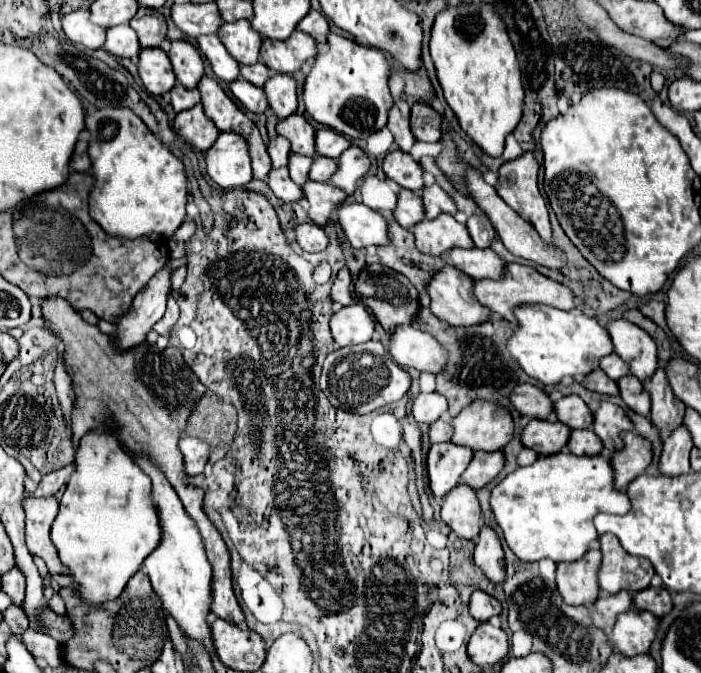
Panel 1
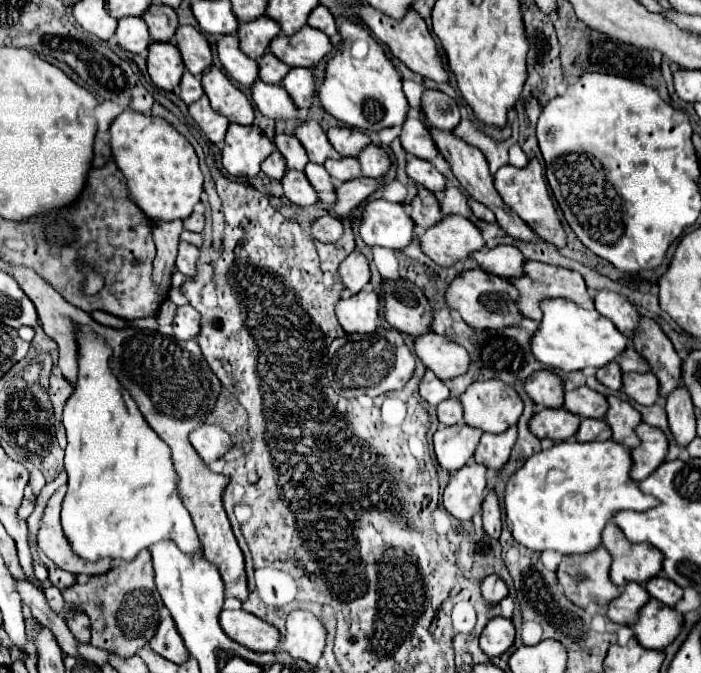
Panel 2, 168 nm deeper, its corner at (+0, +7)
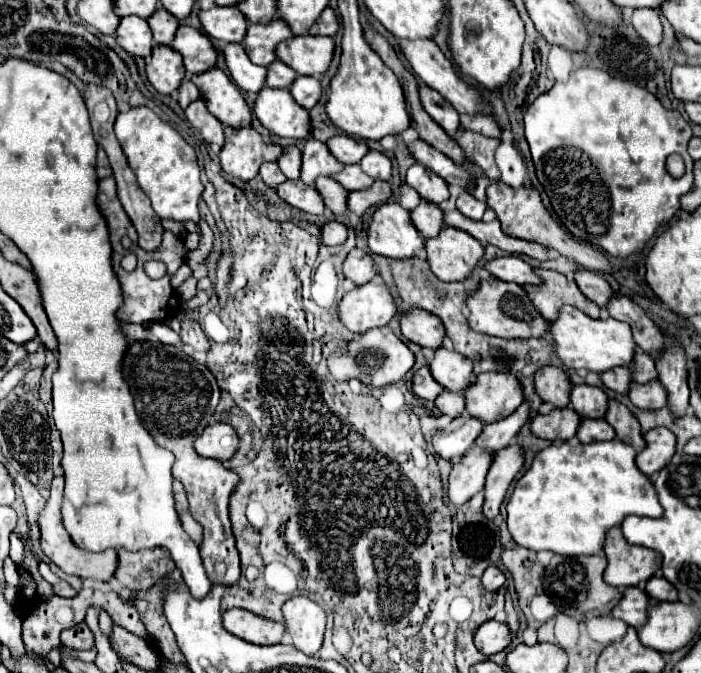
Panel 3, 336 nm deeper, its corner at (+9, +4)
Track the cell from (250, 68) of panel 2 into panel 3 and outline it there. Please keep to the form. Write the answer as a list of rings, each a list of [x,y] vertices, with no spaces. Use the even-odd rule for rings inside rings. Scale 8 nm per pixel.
[[[228,43],[222,49],[222,53],[224,53],[226,67],[228,67],[230,77],[236,83],[236,87],[240,87],[246,93],[258,93],[264,87],[266,67],[254,65],[248,59],[248,55],[240,43]]]

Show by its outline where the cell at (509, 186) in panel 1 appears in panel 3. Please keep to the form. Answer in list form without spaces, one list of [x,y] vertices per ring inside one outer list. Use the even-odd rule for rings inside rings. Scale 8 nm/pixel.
[[[494,181],[494,183],[488,185],[486,193],[488,193],[488,207],[492,207],[496,211],[496,217],[502,223],[506,235],[526,239],[526,241],[534,241],[534,243],[540,243],[544,247],[554,247],[560,255],[572,259],[580,267],[606,271],[606,273],[612,271],[612,267],[610,267],[610,263],[608,263],[608,259],[606,259],[606,255],[602,251],[598,251],[596,247],[592,247],[588,243],[574,241],[572,235],[568,235],[568,231],[562,225],[558,225],[556,219],[552,219],[550,211],[542,203],[540,193],[534,187],[522,185],[522,187],[514,189],[514,187],[506,185],[504,181]]]

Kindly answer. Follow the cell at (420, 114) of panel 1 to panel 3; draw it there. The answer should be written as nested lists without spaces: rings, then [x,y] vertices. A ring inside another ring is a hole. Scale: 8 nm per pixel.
[[[426,85],[420,87],[420,101],[422,101],[424,111],[452,137],[460,125],[458,111],[438,91],[434,91]]]

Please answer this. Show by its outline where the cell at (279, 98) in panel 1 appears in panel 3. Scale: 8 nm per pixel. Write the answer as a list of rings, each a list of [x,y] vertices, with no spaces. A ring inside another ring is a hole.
[[[296,75],[294,83],[288,87],[292,97],[296,99],[296,103],[304,109],[312,109],[320,95],[322,95],[322,87],[320,87],[320,79],[318,77],[310,77],[310,75]]]

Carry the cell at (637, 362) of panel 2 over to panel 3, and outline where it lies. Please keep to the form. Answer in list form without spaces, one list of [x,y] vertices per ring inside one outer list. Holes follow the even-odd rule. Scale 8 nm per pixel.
[[[636,351],[634,361],[630,363],[630,373],[632,373],[632,381],[636,381],[636,383],[648,383],[650,379],[656,379],[654,359],[650,355]]]

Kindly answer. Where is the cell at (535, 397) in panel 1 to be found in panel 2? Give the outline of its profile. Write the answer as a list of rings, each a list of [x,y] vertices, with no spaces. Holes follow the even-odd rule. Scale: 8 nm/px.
[[[539,370],[533,376],[529,376],[529,380],[525,382],[525,390],[535,404],[547,408],[561,408],[565,402],[563,380],[549,370]]]

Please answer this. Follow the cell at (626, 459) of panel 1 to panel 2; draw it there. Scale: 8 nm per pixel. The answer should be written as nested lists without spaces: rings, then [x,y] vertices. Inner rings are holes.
[[[639,424],[637,434],[641,438],[641,446],[631,450],[633,456],[631,476],[633,480],[641,482],[665,462],[669,440],[661,428],[653,428],[649,424]]]

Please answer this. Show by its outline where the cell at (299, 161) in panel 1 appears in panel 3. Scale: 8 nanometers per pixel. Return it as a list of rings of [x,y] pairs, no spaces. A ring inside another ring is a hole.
[[[318,177],[316,183],[314,183],[314,189],[322,195],[324,205],[332,213],[336,213],[336,215],[346,213],[346,195],[348,195],[348,191],[340,183],[336,183],[330,177]]]

